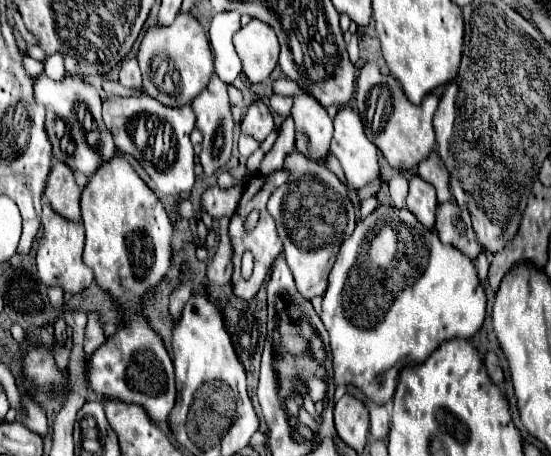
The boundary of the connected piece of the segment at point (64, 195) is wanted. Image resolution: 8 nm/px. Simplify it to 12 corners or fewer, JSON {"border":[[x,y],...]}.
{"border":[[54,161],[44,189],[52,209],[80,221],[72,169]]}

